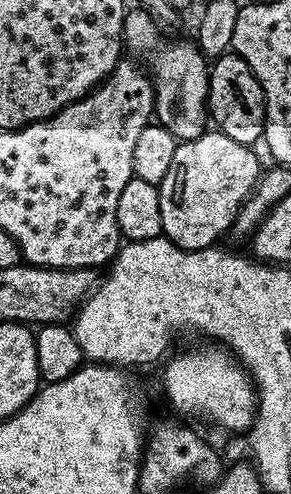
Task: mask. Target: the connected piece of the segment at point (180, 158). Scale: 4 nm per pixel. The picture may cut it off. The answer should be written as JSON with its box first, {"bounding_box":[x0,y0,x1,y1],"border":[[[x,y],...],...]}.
{"bounding_box":[158,128,261,250],"border":[[[211,128],[196,138],[180,141],[177,152],[173,152],[173,160],[169,163],[169,172],[165,172],[165,180],[158,184],[161,196],[161,224],[163,234],[183,250],[206,250],[216,245],[219,237],[226,235],[239,210],[246,202],[255,185],[259,183],[261,165],[251,146],[241,144],[237,140],[229,140],[229,136],[220,134],[218,129]]]}

